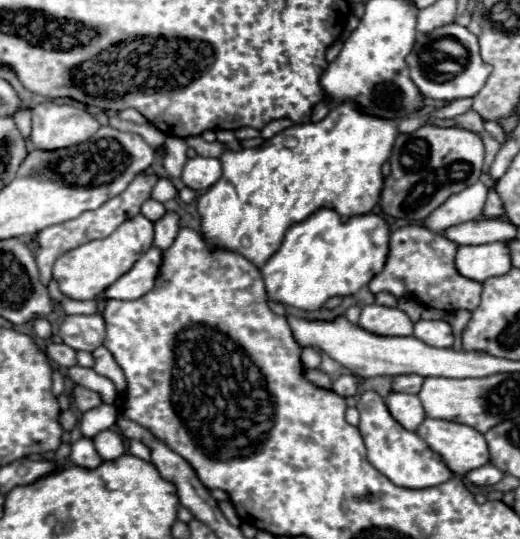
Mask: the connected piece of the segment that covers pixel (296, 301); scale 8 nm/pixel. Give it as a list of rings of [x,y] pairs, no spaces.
[[[328,207],[318,209],[316,213],[312,213],[310,217],[288,229],[280,249],[260,269],[266,283],[266,297],[304,311],[316,311],[334,295],[342,295],[342,297],[354,295],[360,287],[368,285],[368,281],[376,273],[382,271],[388,259],[388,239],[390,239],[390,225],[382,215],[364,213],[364,215],[348,217],[348,221],[342,221],[336,209],[328,209]]]

